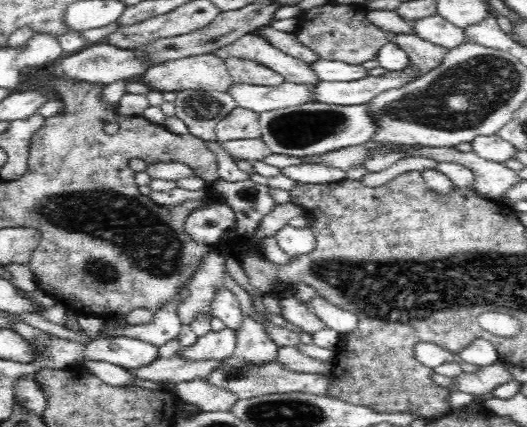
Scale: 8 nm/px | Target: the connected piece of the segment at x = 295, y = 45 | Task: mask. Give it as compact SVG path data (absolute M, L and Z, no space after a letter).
M260 26L260 28L256 28L256 30L252 30L250 33L264 35L264 37L270 41L270 44L298 60L310 63L322 59L318 53L304 46L304 44L298 40L295 33L282 32L272 26Z

